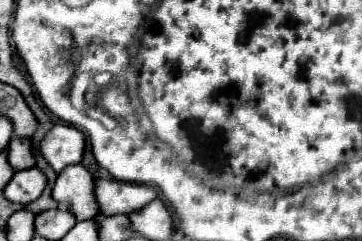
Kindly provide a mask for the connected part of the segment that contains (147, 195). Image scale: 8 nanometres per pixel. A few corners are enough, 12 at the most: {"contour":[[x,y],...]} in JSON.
{"contour":[[95,179],[103,215],[129,215],[157,197],[147,185]]}

